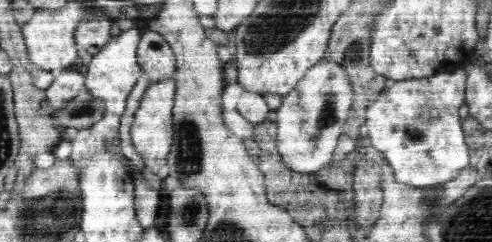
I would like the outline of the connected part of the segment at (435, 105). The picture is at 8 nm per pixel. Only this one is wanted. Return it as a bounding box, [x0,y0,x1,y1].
[365,67,468,187]

